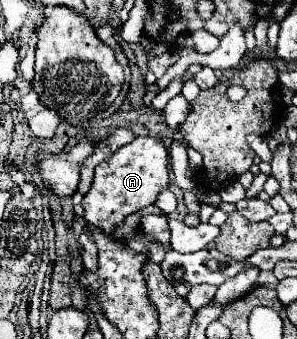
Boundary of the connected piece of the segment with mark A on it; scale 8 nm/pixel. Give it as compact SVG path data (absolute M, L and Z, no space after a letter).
M135 138L131 144L119 148L109 160L101 162L95 168L95 178L91 190L83 198L85 208L85 220L111 236L117 226L123 224L123 220L153 204L157 194L163 192L169 184L169 172L167 172L167 150L159 138Z

